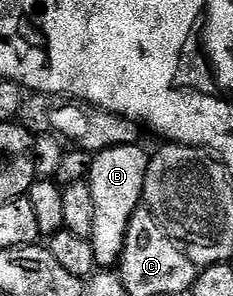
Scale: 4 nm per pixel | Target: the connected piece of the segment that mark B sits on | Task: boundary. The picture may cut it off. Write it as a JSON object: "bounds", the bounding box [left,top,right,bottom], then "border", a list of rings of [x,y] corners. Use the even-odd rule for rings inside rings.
{"bounds":[87,145,150,268],"border":[[[140,145],[116,146],[100,151],[93,159],[87,181],[95,200],[95,224],[91,241],[95,248],[98,267],[113,268],[121,261],[125,237],[131,216],[142,205],[145,197],[145,177],[150,155],[141,151]]]}

